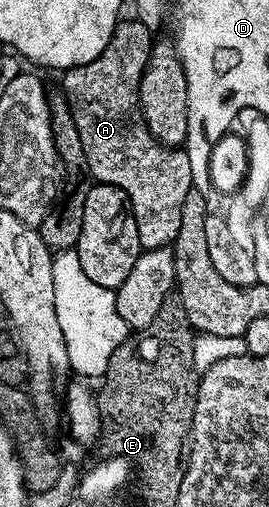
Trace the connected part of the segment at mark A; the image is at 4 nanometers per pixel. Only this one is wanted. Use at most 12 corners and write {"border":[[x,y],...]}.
{"border":[[120,19],[61,91],[87,171],[127,196],[143,250],[174,245],[186,151],[139,105],[152,29]]}

